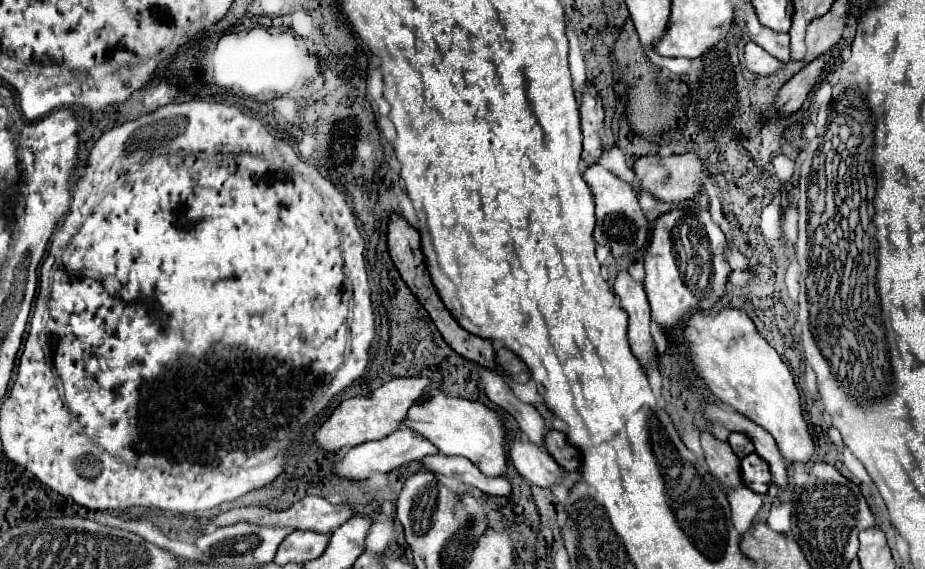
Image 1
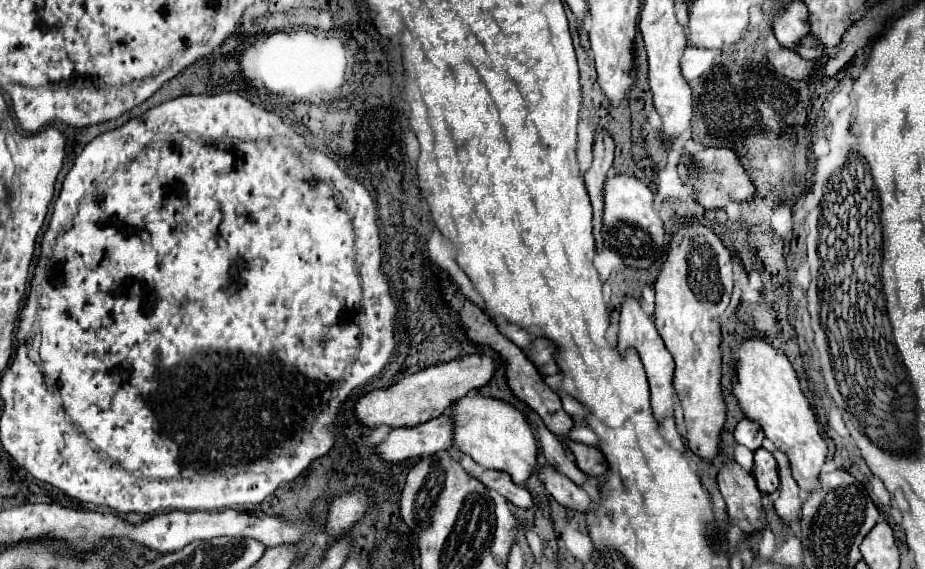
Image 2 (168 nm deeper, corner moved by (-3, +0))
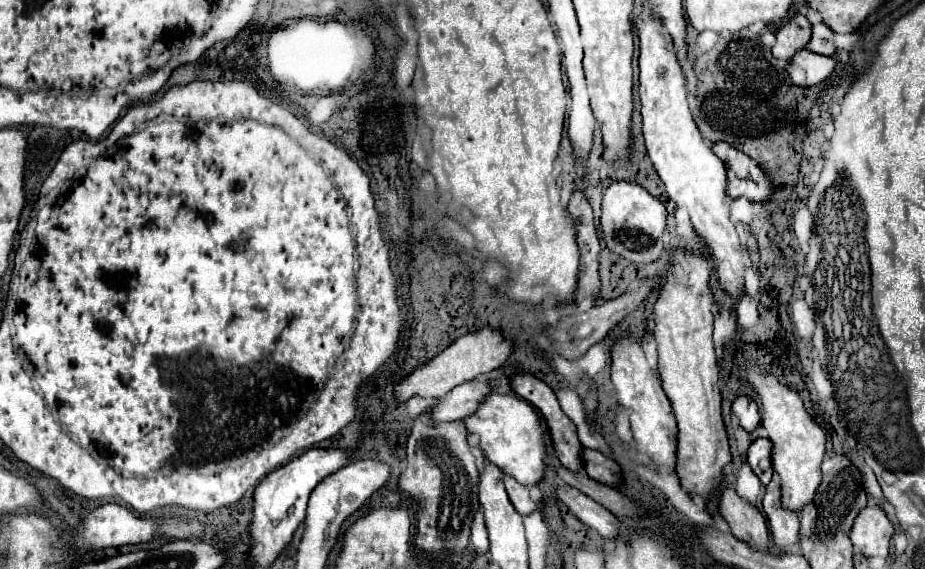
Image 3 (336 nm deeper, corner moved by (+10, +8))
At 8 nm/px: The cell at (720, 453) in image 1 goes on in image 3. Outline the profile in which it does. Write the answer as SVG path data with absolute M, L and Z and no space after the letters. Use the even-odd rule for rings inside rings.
M733 487L723 489L719 509L723 519L729 523L731 533L739 541L745 541L747 545L759 551L767 551L769 533L767 533L765 517L753 505L741 501L741 497Z

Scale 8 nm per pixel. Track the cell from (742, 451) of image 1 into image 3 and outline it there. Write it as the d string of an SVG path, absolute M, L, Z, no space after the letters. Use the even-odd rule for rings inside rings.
M737 397L735 401L733 401L733 411L735 411L735 415L739 417L739 423L741 423L741 427L747 431L747 433L751 433L757 425L759 425L759 419L761 419L761 415L759 415L759 407L757 407L757 403L753 401L753 399L749 399L749 397Z

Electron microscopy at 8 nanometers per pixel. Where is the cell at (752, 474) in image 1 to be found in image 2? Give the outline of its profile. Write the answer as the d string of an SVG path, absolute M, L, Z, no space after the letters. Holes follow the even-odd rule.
M758 449L754 453L754 477L758 483L758 489L762 493L774 493L778 489L778 471L776 471L776 459L772 457L770 451Z

